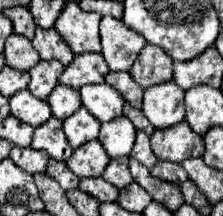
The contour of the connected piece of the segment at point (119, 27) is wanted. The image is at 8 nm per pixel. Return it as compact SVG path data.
M102 17L100 23L102 37L102 55L110 67L110 71L130 71L138 53L146 45L136 31L128 29L122 21L114 17Z

